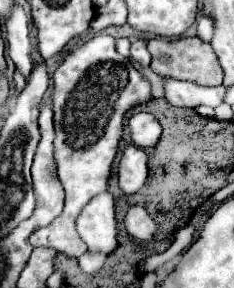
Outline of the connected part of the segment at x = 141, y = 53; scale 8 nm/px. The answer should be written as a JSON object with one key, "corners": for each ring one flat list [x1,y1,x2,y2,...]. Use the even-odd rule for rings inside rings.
{"corners":[[142,38,134,40,130,52,132,52,132,60,140,62,142,66,148,66,148,64,150,64,150,52,148,52,148,48,146,48,146,40,142,40]]}

